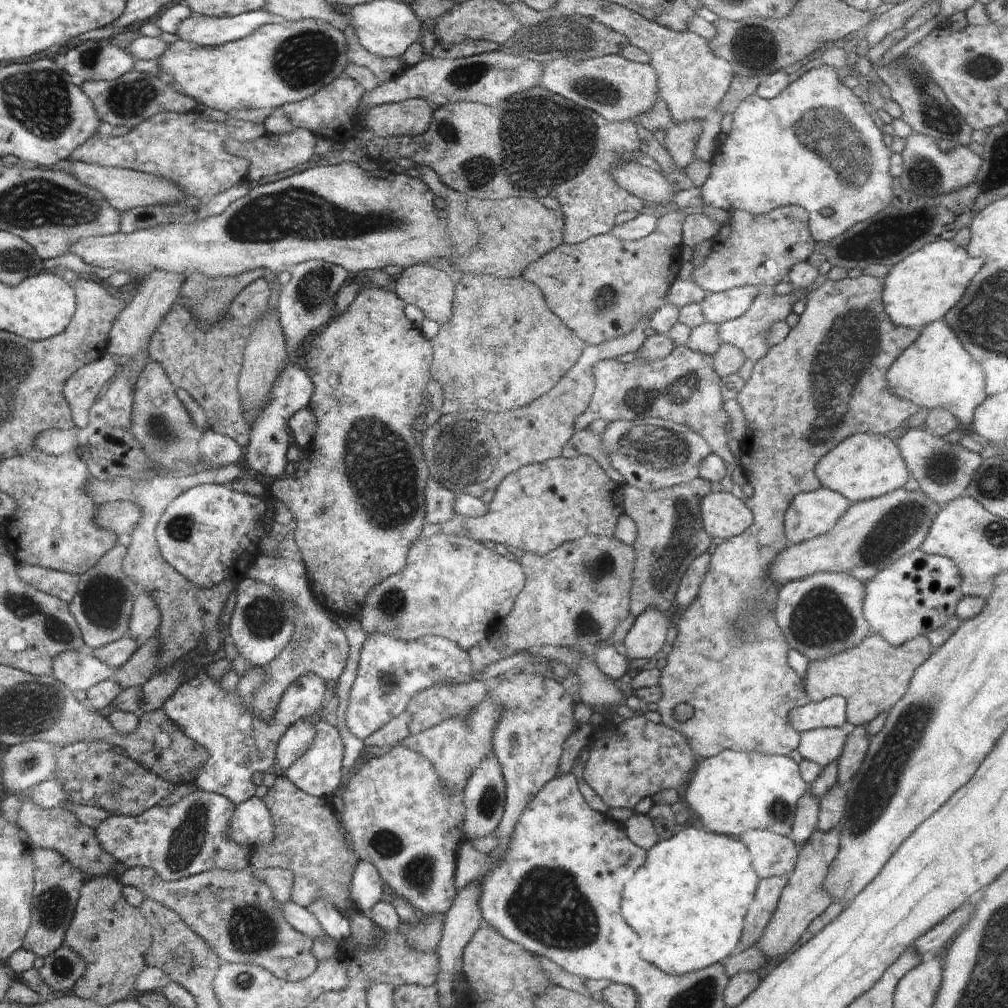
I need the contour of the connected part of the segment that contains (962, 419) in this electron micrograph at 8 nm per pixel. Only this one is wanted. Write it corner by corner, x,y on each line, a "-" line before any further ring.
942,319
919,330
918,338
906,348
886,372
886,384
899,399
910,401
918,409
948,411
965,434
973,434
973,414
987,397
982,367
960,346
954,332

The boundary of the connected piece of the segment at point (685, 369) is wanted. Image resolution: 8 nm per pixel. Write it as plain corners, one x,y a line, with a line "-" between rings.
687,344
676,345
668,356
659,359
634,359
629,363
606,359
593,366
595,387
586,408
574,419
575,432
586,429
593,421
602,418
609,422
615,420
637,421
646,417
660,417
669,421
686,425
697,432
710,445
711,452
716,453
725,464
734,468
741,466
728,447
726,424
730,422
729,414
724,410
720,390
723,386
721,376
714,370
713,357
703,352
693,351

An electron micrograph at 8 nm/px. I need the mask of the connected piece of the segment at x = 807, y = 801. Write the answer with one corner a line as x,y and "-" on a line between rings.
810,792
804,793
798,799
795,808
795,817
791,836
796,839
798,844
804,844
818,830
817,822
819,819
819,798
811,795

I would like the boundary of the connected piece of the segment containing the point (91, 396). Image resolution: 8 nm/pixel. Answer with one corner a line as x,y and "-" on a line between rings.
106,353
69,376
64,386
64,395
72,409
76,427
86,428
93,404
118,371
119,367
112,355

